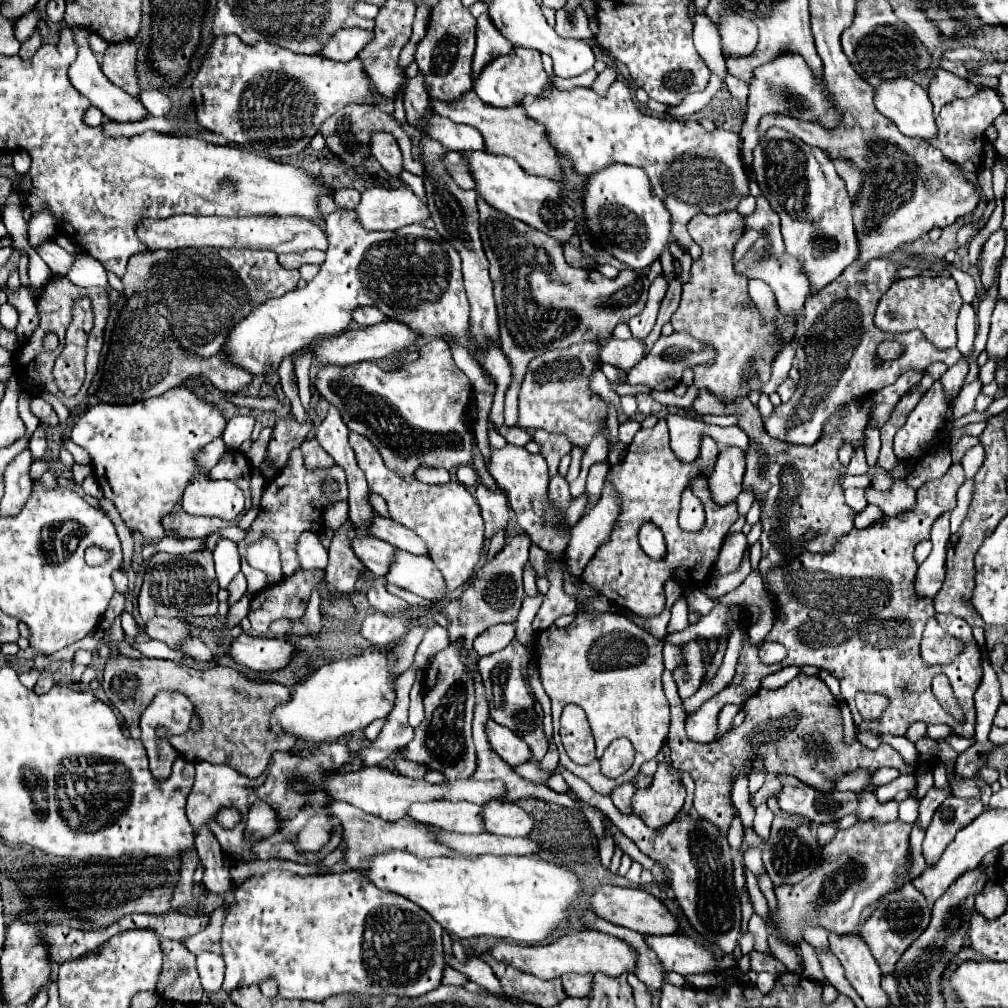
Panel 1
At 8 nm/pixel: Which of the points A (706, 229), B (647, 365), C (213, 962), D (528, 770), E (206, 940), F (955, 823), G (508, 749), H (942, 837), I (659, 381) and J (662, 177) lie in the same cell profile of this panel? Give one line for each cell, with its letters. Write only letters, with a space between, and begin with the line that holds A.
A
B I
C
D
E
F H
G
J

